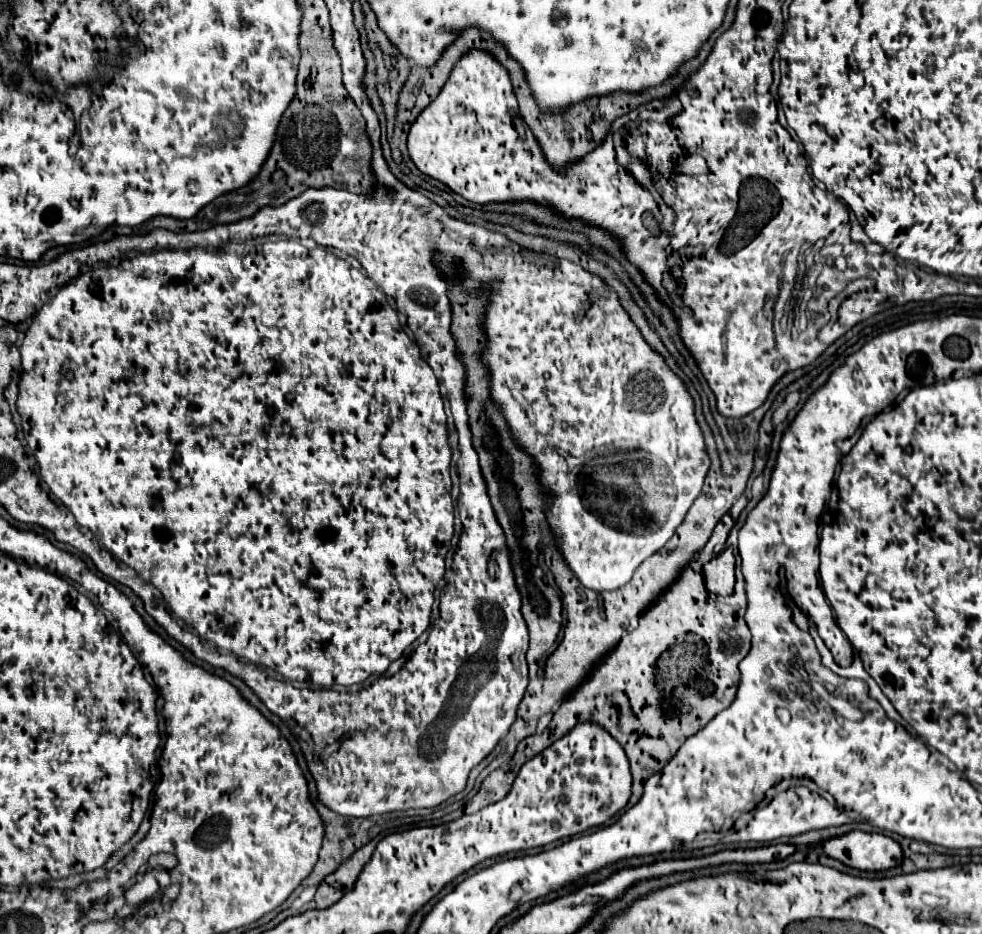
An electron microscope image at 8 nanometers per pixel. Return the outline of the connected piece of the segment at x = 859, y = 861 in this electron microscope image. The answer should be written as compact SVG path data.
M849 831L845 835L825 839L819 845L819 851L861 871L885 871L897 867L903 859L901 847L895 839L883 833L865 831Z

